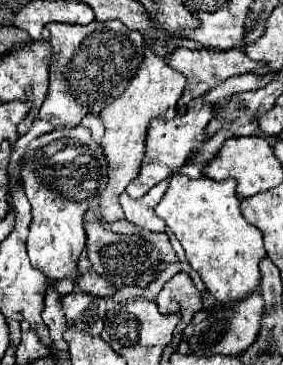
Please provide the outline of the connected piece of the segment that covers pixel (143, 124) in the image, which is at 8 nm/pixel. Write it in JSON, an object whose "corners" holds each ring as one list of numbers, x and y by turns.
{"corners":[[146,49,146,57,138,75,132,79,132,83,114,103,110,103,108,107,100,111,100,119,106,129,100,145,108,163,108,185,98,197,100,197,102,219,106,223,114,223,124,217,122,207,118,203,118,195,140,171,140,165,144,159,144,139,146,139,146,129,150,119,176,117,176,101,180,99,184,85,186,85,186,79,182,73,174,71,164,59,158,59,150,49]]}

